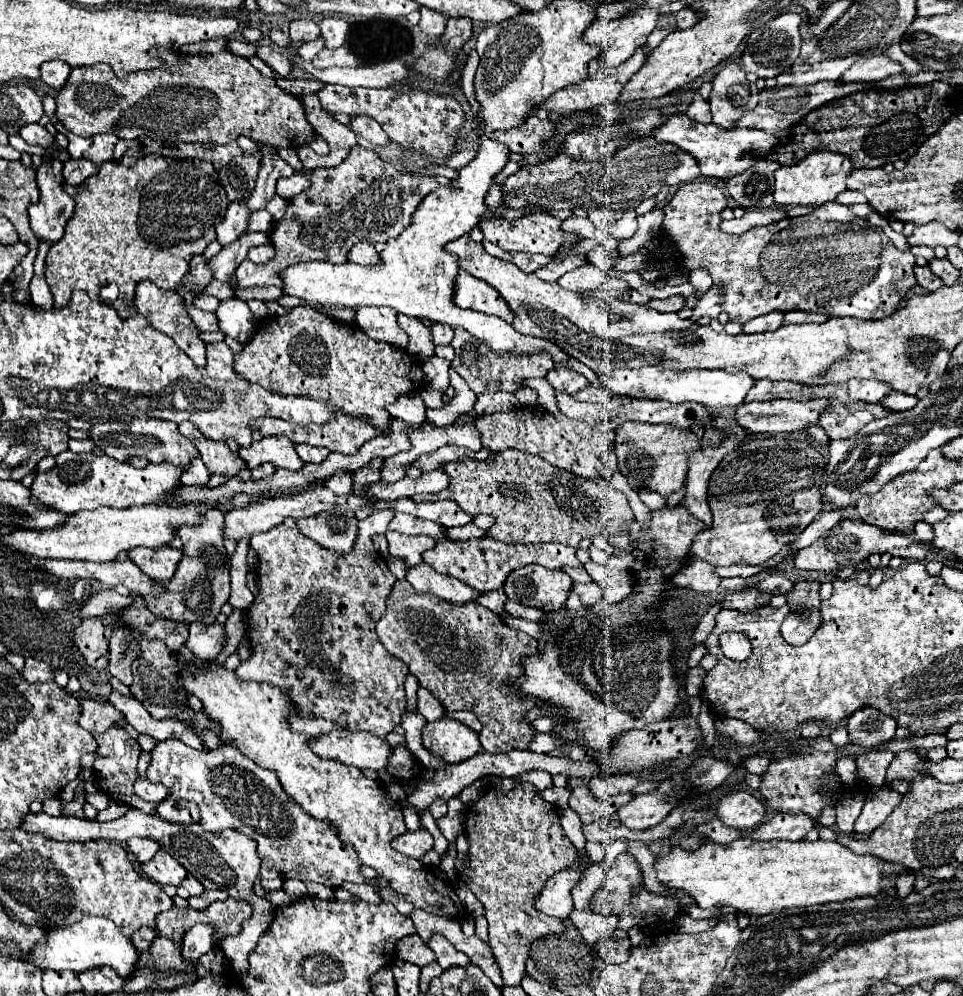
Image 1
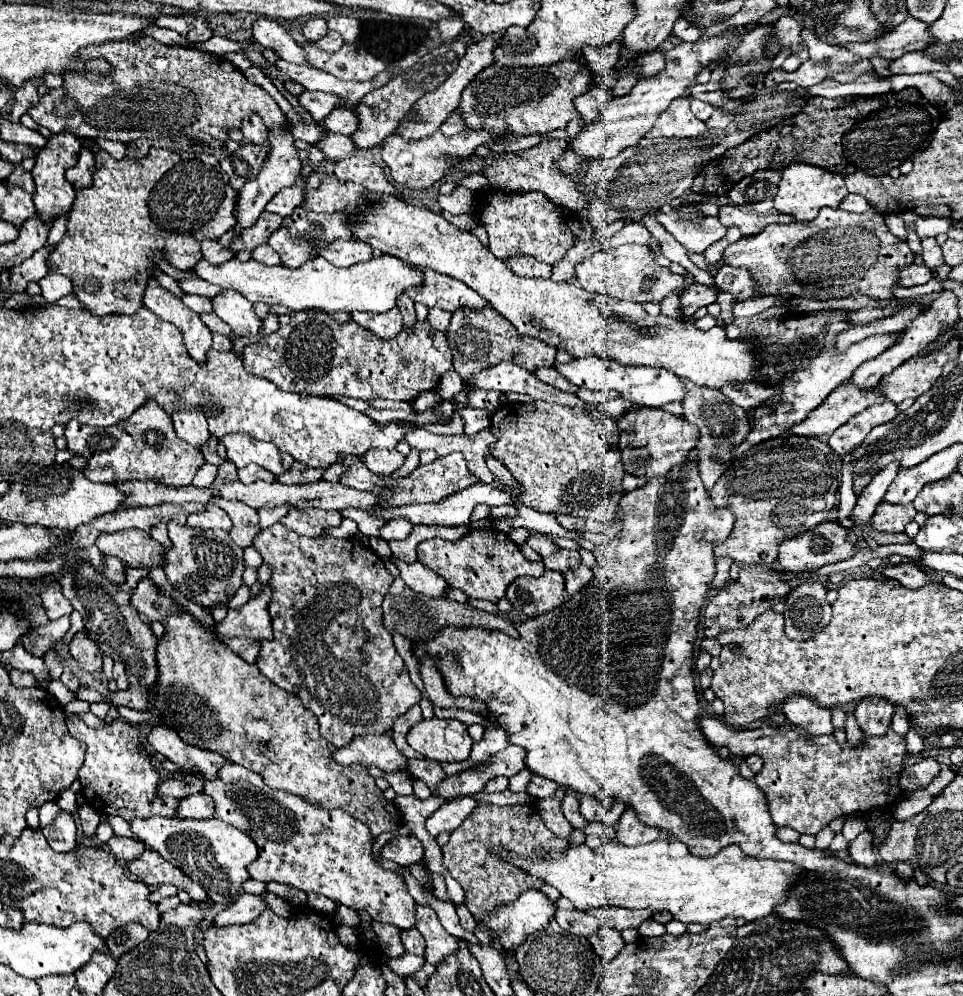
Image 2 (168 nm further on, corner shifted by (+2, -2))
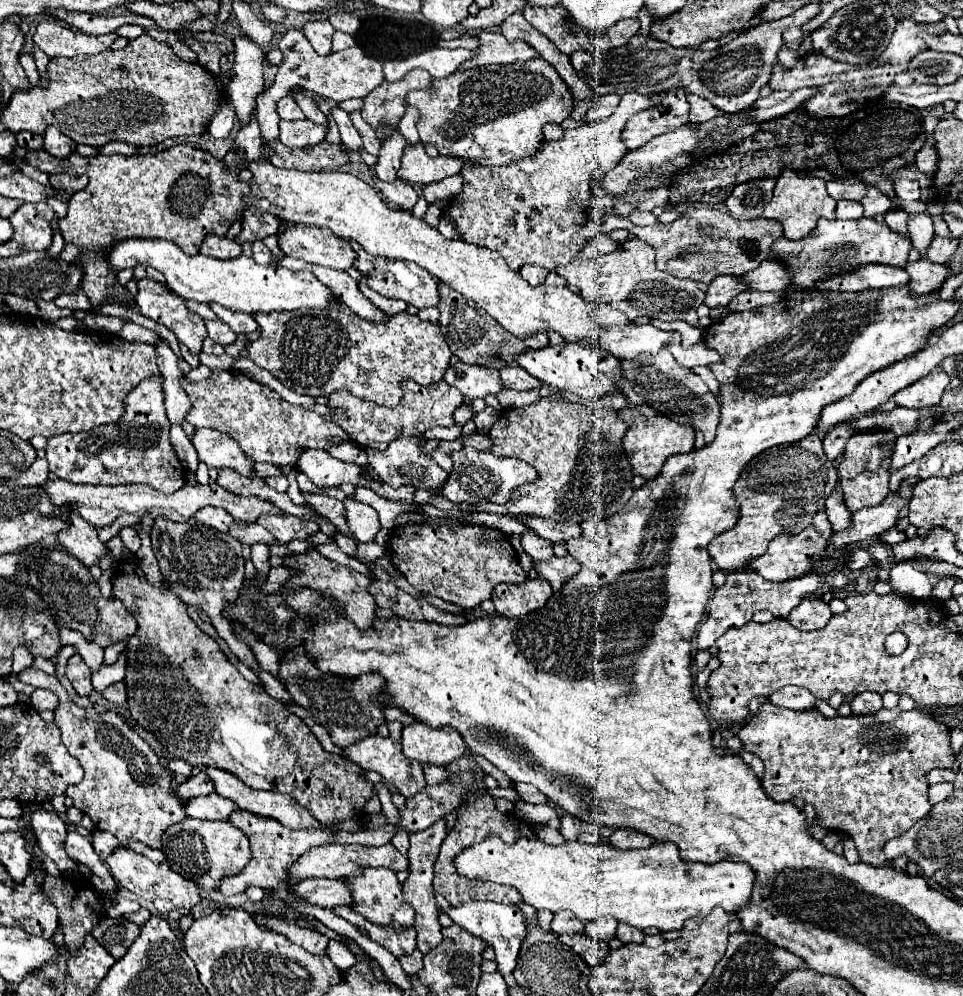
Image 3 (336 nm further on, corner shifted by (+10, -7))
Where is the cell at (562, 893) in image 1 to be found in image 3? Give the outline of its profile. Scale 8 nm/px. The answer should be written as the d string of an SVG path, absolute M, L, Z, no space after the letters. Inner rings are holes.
M470 902L470 904L460 904L448 910L448 916L462 926L464 930L472 932L472 936L480 936L480 940L488 940L488 946L494 948L496 952L496 964L498 972L502 976L512 974L518 958L520 944L524 940L526 924L524 924L524 912L520 912L518 906L514 904L498 904L498 902Z

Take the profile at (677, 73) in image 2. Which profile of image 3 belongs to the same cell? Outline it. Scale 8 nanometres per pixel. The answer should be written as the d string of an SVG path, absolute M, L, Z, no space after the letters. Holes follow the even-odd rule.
M628 92L612 116L564 130L562 140L542 144L536 156L526 156L504 168L464 166L460 172L464 176L464 190L452 198L448 208L462 238L500 252L512 270L520 270L524 264L554 270L580 258L584 242L592 240L602 228L600 220L588 220L586 212L574 212L570 200L586 198L590 194L590 176L606 174L624 158L628 148L620 134L626 122L662 98L664 92L648 96Z

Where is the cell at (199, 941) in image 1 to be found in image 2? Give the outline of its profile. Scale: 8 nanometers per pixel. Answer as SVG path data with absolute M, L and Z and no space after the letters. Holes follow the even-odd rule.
M242 893L230 907L226 907L214 921L214 925L240 925L256 919L262 911L268 909L264 895L248 895Z

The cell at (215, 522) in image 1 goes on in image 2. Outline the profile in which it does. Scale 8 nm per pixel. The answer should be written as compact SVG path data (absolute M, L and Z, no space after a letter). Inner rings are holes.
M208 503L204 507L204 511L194 513L188 517L188 527L200 527L200 529L230 529L232 521L228 517L228 513L220 507L216 507L214 503Z

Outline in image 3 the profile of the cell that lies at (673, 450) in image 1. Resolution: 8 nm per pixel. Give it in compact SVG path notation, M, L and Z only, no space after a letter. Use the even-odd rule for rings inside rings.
M648 404L626 406L624 410L618 410L618 416L620 416L620 420L624 420L628 424L622 446L624 446L624 452L630 460L632 472L636 476L650 480L650 478L660 474L668 456L684 454L684 452L690 452L694 448L694 434L692 434L690 426L682 426L682 424L670 420L668 416L650 408Z

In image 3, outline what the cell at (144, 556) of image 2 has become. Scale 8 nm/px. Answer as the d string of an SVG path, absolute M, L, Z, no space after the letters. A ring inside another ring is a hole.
M76 512L70 516L68 528L60 530L58 542L72 556L76 556L80 562L84 562L88 566L98 564L108 554L108 546L104 542L100 542L96 528L92 524L88 524L82 516L76 516Z

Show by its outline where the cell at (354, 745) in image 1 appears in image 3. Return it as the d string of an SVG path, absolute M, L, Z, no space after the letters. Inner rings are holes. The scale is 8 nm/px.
M378 734L368 736L366 740L360 740L360 742L352 744L352 746L348 746L344 750L344 758L348 758L354 764L358 764L362 770L374 770L374 772L378 772L386 780L386 784L394 786L406 798L418 794L426 786L424 774L422 774L422 764L416 762L416 760L408 760L402 754L402 746L398 742L392 742L390 738L382 738Z

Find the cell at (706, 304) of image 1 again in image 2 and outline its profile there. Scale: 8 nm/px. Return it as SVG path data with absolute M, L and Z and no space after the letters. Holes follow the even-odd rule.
M724 265L716 273L714 281L722 291L732 293L736 297L736 301L746 301L756 291L756 281L752 279L752 273L748 269L744 269L744 267Z

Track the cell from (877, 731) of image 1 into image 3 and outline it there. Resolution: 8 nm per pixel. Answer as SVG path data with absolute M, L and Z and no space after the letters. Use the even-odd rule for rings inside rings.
M862 692L862 694L856 694L852 704L852 714L854 716L870 716L870 714L876 714L880 712L882 708L882 696L876 694L876 692Z

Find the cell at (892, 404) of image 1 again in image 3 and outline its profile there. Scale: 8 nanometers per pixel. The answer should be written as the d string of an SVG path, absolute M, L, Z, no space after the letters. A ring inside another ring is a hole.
M838 424L838 426L834 426L826 436L824 436L824 440L822 440L822 444L824 444L824 452L826 452L826 456L828 456L828 460L838 460L842 454L844 454L844 448L846 448L846 440L850 438L850 436L854 436L856 432L852 432L852 428L848 428L848 424Z

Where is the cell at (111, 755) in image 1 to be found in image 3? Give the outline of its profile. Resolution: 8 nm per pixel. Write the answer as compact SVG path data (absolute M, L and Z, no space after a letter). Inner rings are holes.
M30 666L18 674L18 680L32 684L34 688L48 688L60 698L60 706L54 710L54 722L62 730L64 746L84 768L84 780L66 790L66 796L74 800L74 806L90 816L96 828L112 832L120 844L134 838L150 848L160 848L160 834L186 816L182 802L170 792L172 776L160 764L154 750L132 732L116 712L96 714L94 710L78 708L56 676Z

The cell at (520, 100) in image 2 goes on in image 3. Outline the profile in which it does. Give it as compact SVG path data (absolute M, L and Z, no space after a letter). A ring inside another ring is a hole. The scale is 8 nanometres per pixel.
M532 58L526 62L480 66L472 70L458 70L444 80L434 80L428 90L416 90L406 96L406 102L420 110L418 134L420 142L434 144L440 156L458 156L462 160L476 160L482 166L506 166L524 156L536 154L542 144L542 128L564 120L564 108L572 110L572 94L560 74L544 60Z

